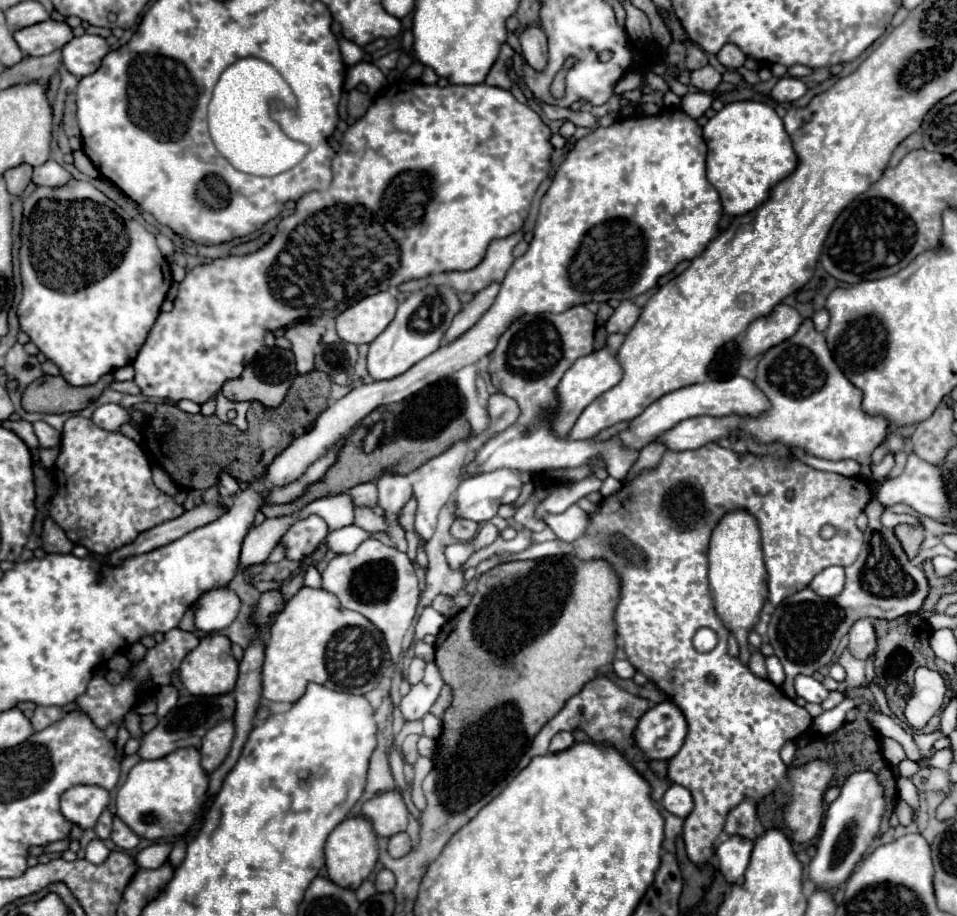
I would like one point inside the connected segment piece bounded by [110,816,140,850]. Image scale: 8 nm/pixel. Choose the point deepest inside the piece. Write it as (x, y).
(122, 836)

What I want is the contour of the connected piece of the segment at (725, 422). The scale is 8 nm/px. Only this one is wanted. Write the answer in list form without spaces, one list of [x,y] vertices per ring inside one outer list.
[[[804,320],[800,330],[784,340],[782,344],[770,348],[758,364],[756,386],[770,398],[772,408],[758,418],[744,416],[698,416],[676,424],[674,428],[662,432],[654,438],[672,452],[684,452],[704,446],[726,436],[730,430],[740,428],[752,434],[758,442],[782,442],[804,448],[808,454],[826,460],[856,460],[860,466],[870,466],[874,448],[888,434],[886,416],[870,416],[862,410],[864,392],[856,388],[836,366],[832,354],[826,346],[824,334],[818,334],[812,320]]]

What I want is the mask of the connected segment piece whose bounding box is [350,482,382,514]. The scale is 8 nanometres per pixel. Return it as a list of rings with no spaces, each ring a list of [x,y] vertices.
[[[372,482],[366,484],[358,484],[350,490],[350,496],[354,498],[356,506],[368,506],[372,508],[376,514],[382,514],[382,510],[376,506],[376,486]]]

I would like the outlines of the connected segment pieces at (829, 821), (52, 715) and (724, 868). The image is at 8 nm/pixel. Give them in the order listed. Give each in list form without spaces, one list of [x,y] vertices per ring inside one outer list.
[[[862,770],[862,772],[854,772],[846,778],[846,782],[840,790],[840,796],[828,806],[816,856],[812,858],[812,862],[808,866],[808,876],[816,884],[816,888],[830,890],[848,880],[848,876],[852,874],[858,860],[864,856],[864,852],[870,848],[872,840],[878,836],[884,810],[886,810],[884,786],[880,784],[880,780],[874,772]]]
[[[36,706],[34,716],[30,718],[30,720],[32,720],[32,728],[34,728],[36,732],[40,732],[40,730],[44,730],[46,726],[62,720],[64,714],[66,714],[66,712],[64,712],[60,706]]]
[[[730,836],[716,848],[716,862],[722,872],[722,876],[732,884],[744,880],[744,870],[750,860],[750,852],[754,848],[754,842],[744,836]]]

